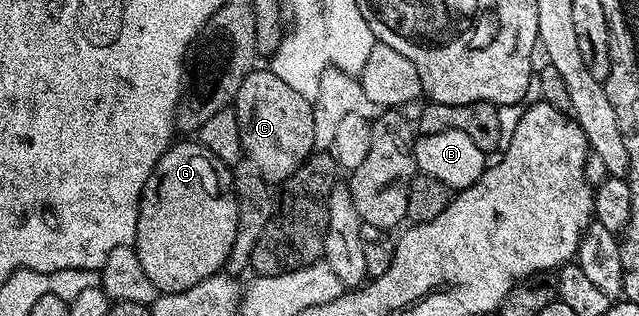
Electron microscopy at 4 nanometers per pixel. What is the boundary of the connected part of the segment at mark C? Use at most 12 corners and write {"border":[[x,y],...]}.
{"border":[[273,69],[244,76],[243,155],[271,184],[315,153],[314,108]]}

